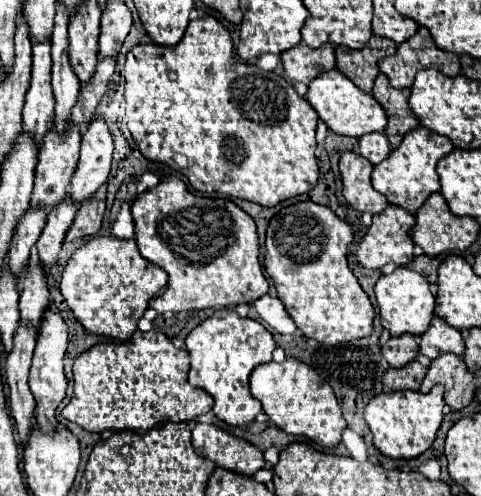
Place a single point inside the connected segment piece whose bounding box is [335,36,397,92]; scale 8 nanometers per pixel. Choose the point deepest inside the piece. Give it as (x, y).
(360, 66)

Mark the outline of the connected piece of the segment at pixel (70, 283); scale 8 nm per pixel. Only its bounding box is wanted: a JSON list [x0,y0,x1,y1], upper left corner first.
[61,236,167,342]

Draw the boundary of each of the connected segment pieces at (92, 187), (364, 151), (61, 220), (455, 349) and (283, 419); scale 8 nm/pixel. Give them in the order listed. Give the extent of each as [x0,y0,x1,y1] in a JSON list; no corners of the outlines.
[[71,116,113,202],[359,132,391,164],[37,194,79,268],[419,318,465,360],[251,358,347,448]]

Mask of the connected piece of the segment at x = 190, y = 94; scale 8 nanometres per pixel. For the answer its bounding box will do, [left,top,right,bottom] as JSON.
[125,16,319,208]

